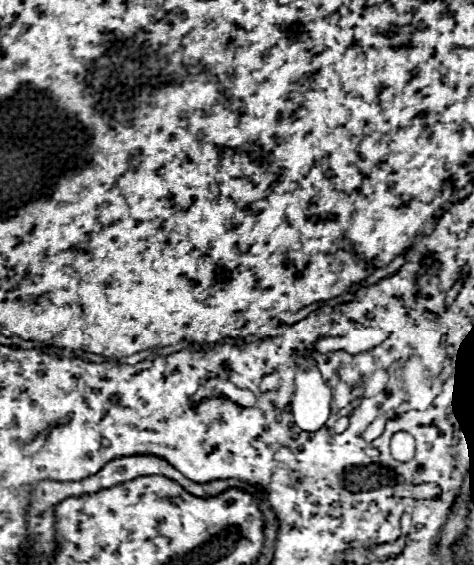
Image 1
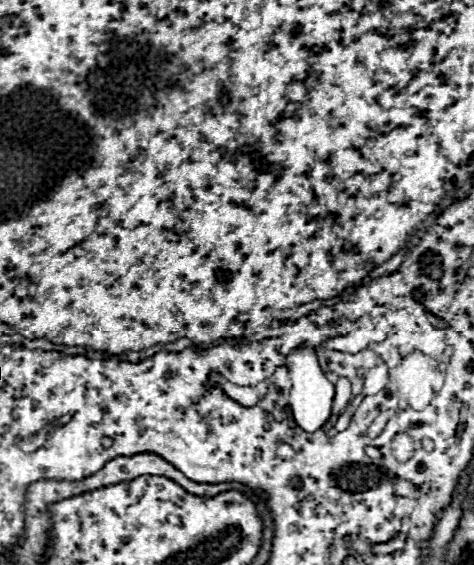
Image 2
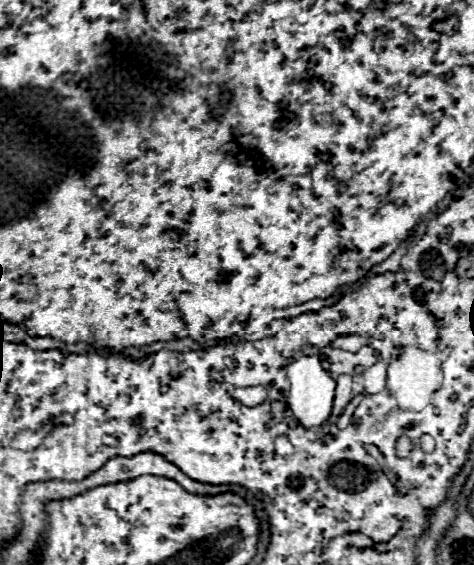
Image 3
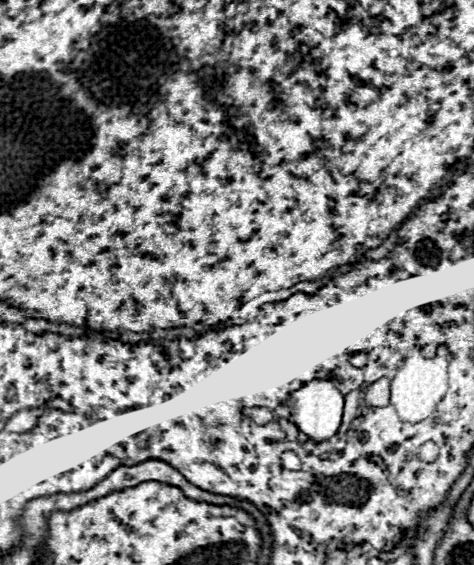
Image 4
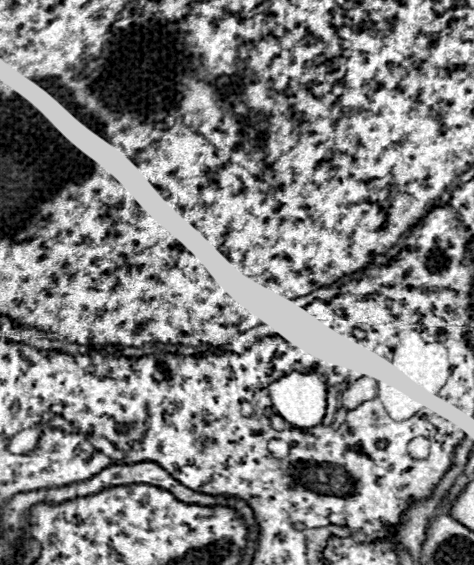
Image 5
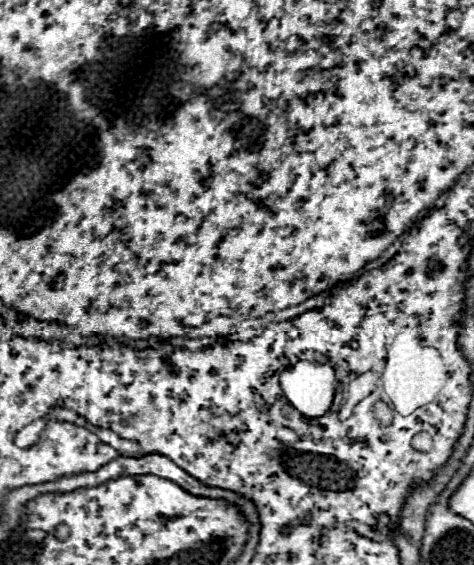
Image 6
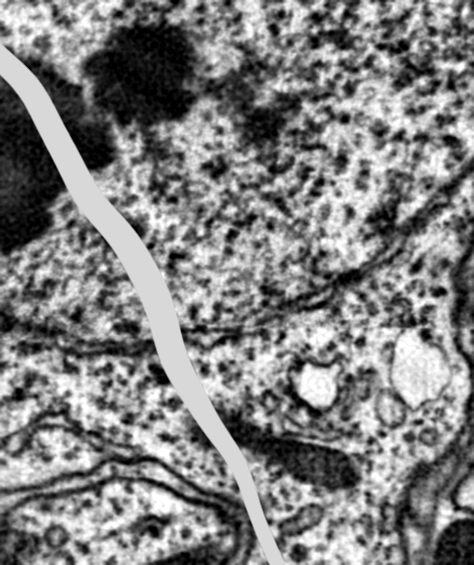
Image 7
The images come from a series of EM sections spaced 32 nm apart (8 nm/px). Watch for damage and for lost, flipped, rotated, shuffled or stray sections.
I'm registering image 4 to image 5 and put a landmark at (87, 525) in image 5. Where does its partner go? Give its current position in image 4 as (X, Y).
(99, 528)

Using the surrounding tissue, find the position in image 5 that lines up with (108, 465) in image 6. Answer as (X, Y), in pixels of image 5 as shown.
(102, 473)

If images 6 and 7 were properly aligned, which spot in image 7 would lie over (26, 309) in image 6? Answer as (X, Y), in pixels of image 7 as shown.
(12, 318)

